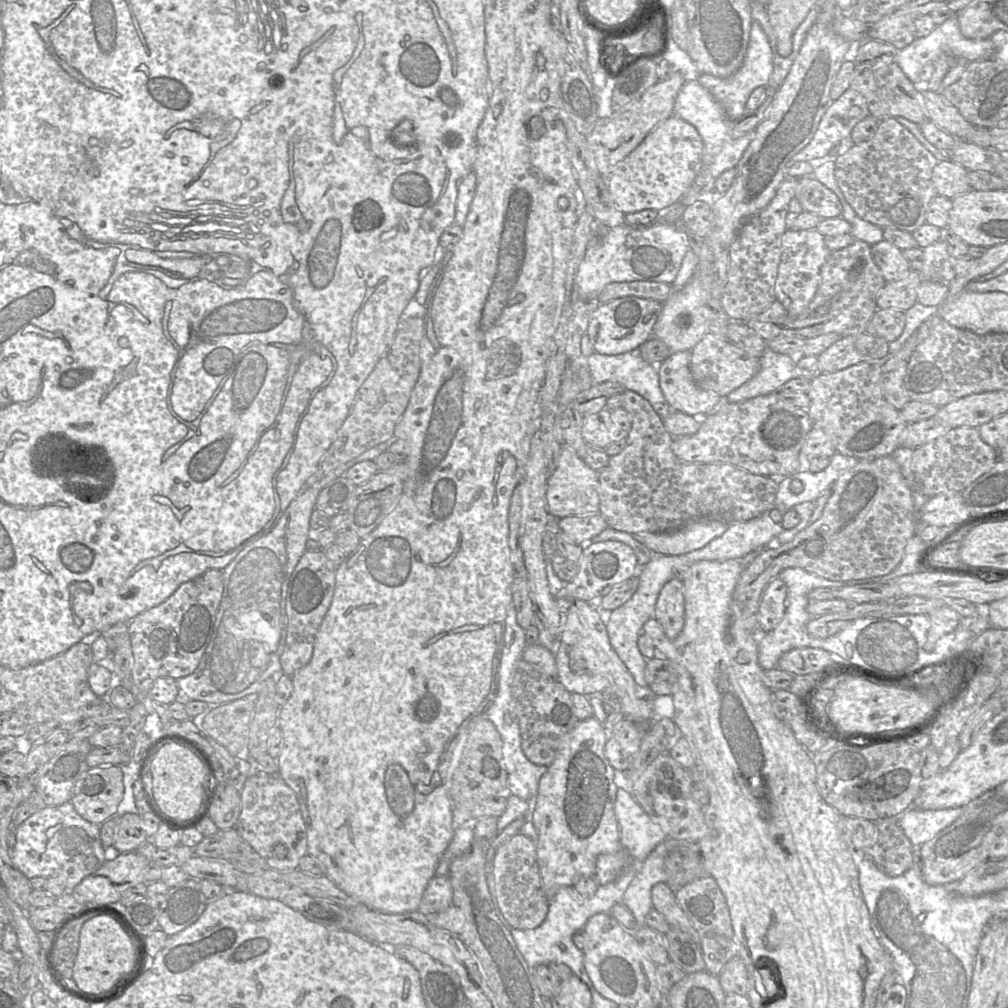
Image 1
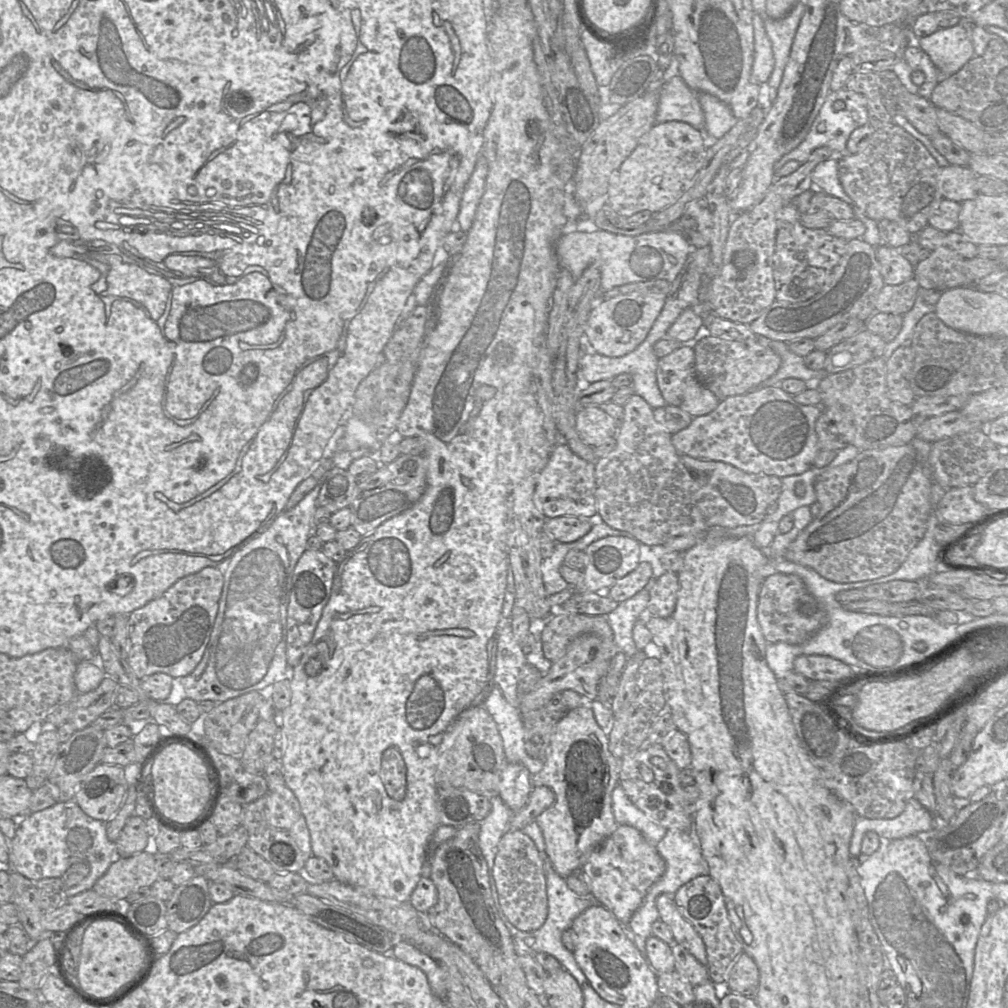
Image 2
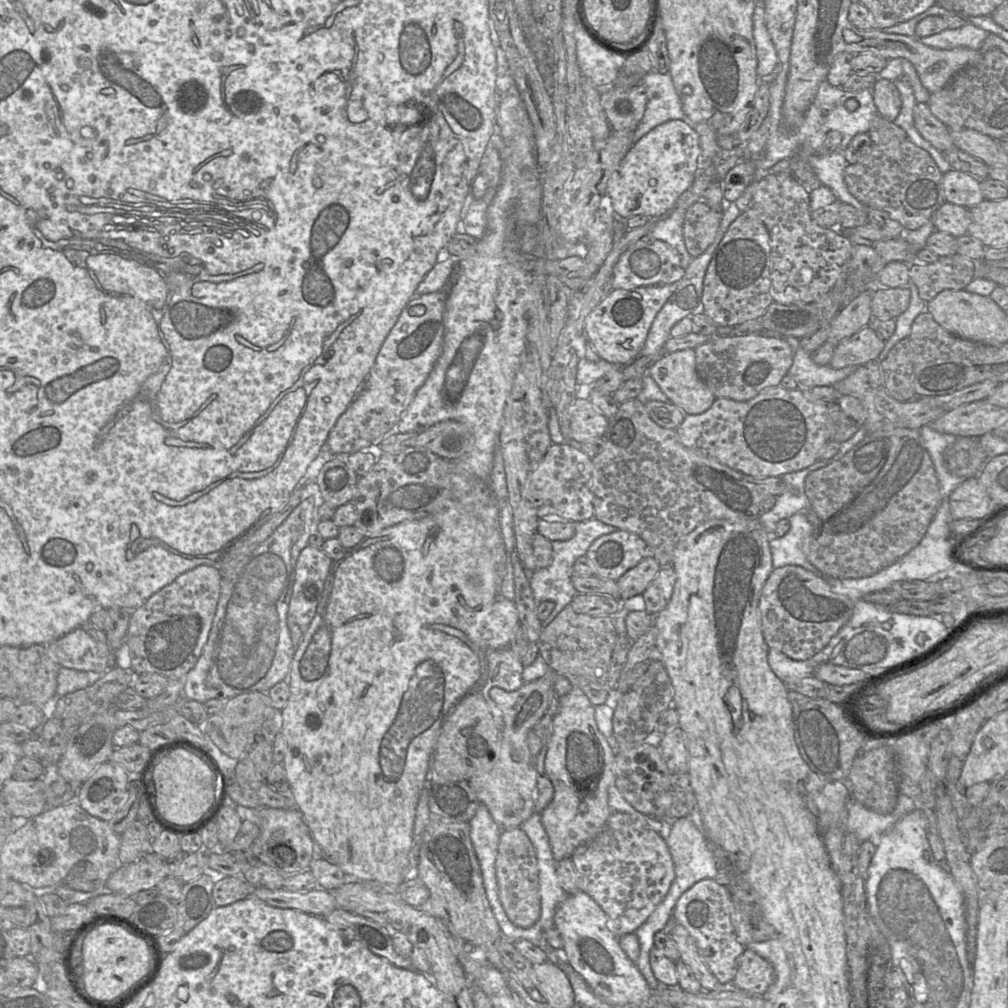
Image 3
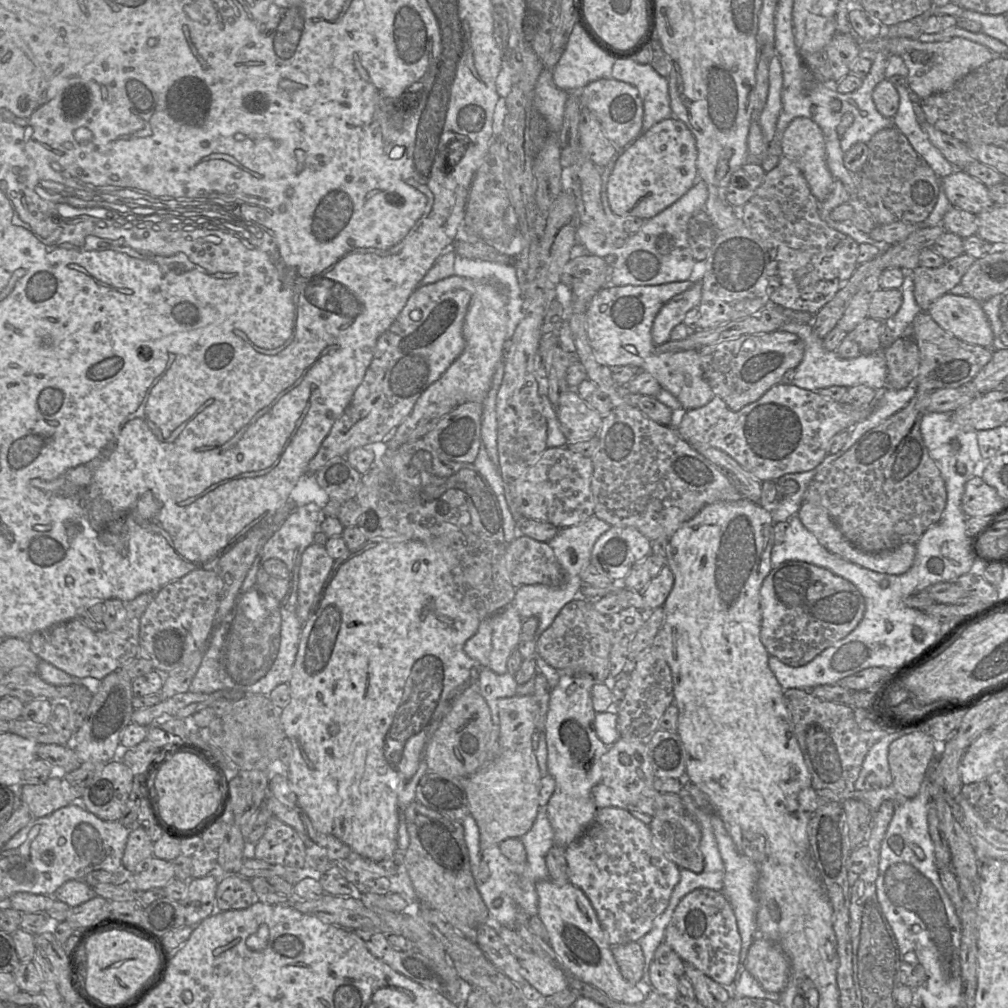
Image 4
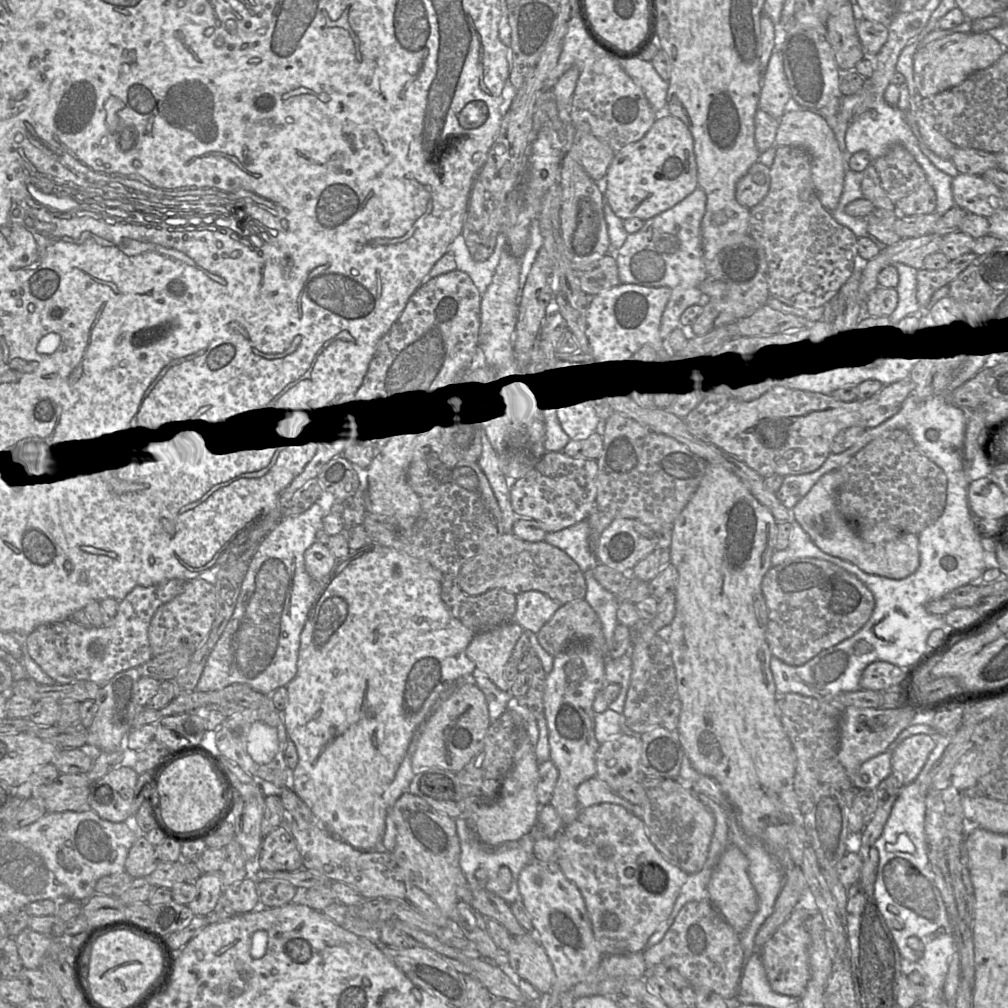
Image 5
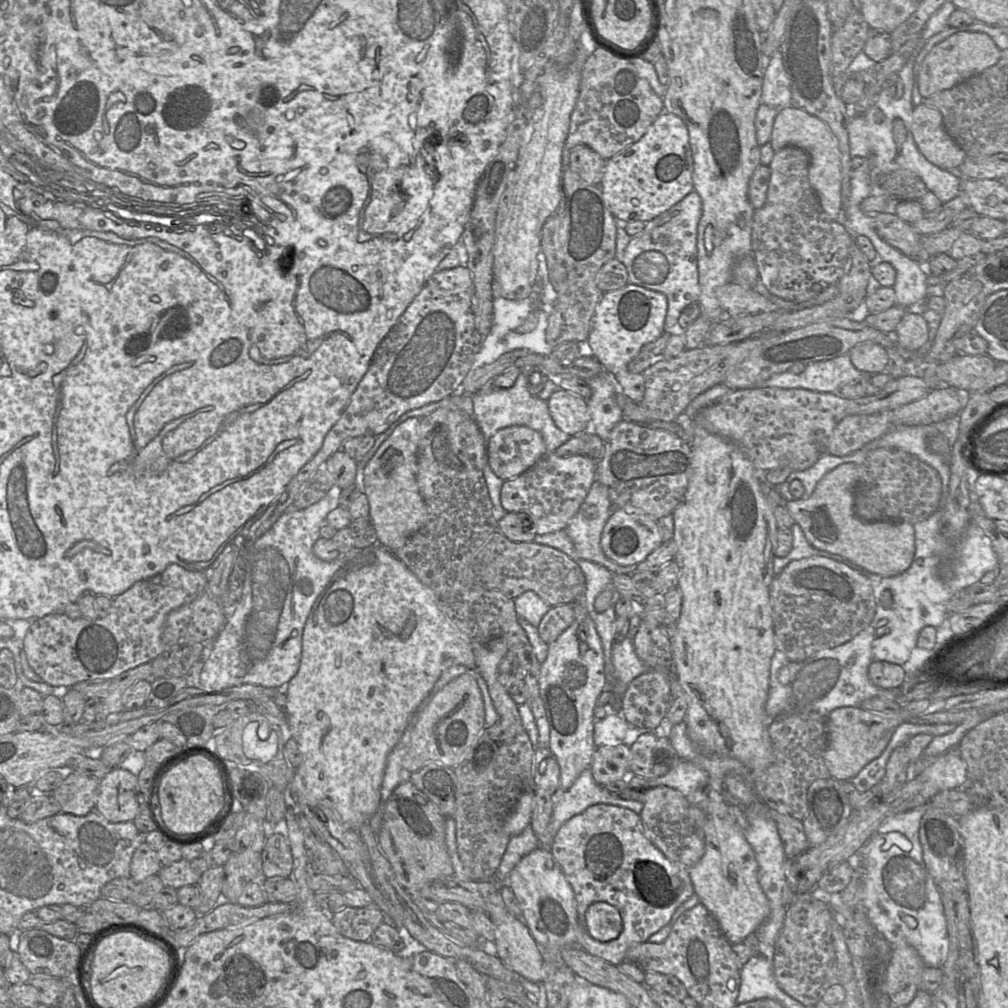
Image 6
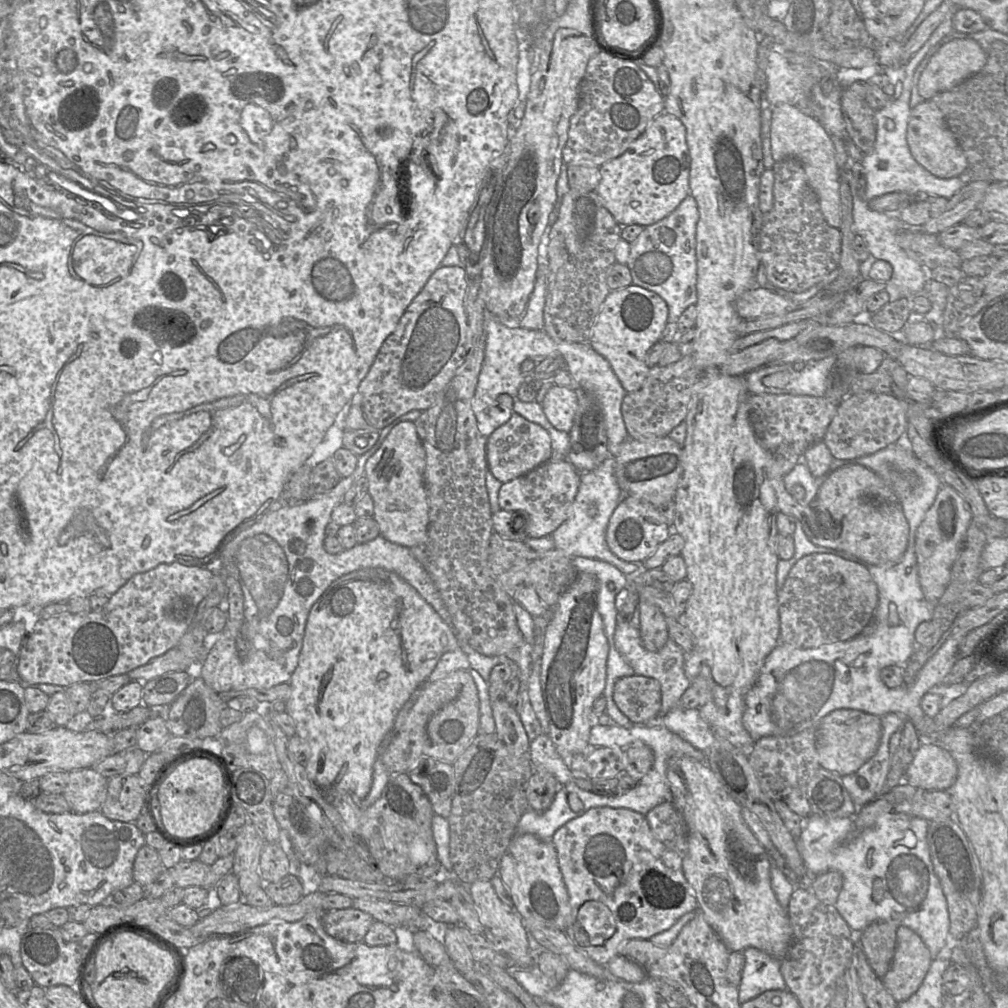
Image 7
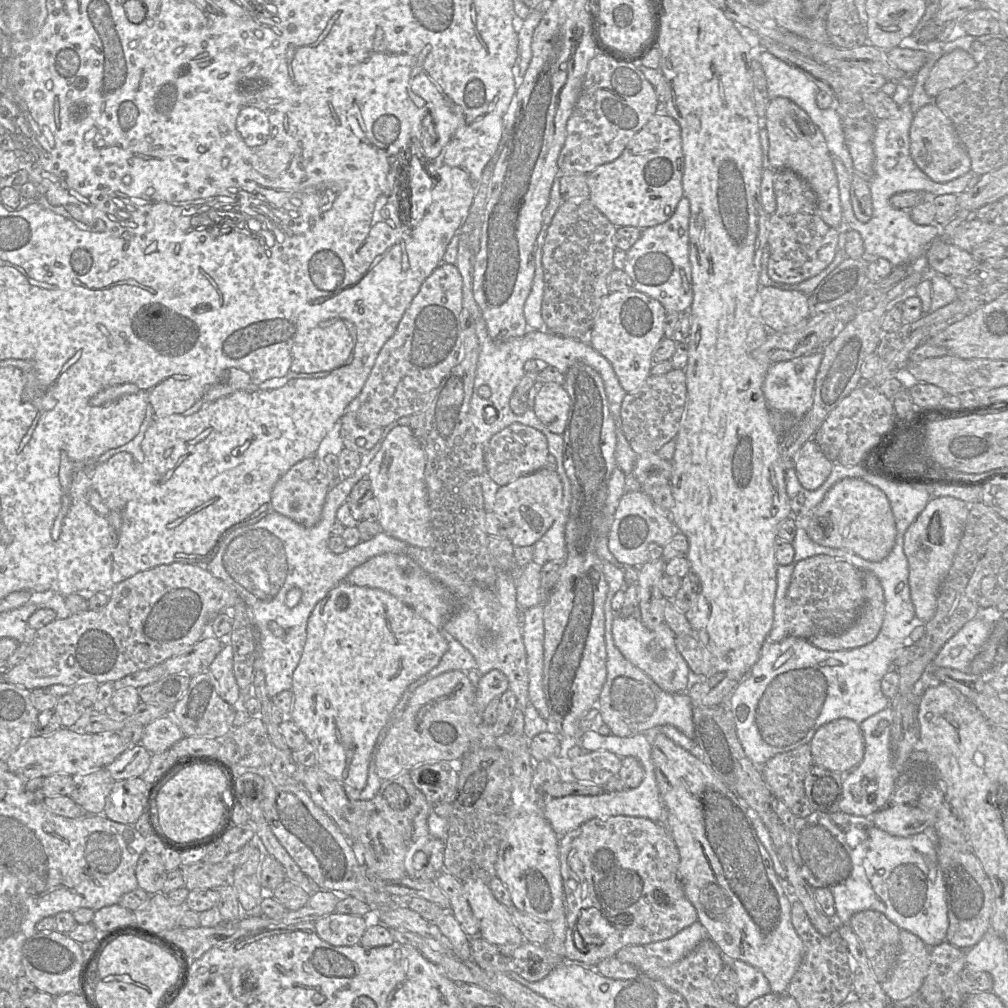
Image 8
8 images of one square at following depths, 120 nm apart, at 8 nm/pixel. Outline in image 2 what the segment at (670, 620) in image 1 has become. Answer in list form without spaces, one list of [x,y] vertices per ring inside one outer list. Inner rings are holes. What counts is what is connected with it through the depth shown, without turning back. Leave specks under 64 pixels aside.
[[[664,572],[650,589],[646,617],[667,618],[675,610],[679,590],[678,573]]]

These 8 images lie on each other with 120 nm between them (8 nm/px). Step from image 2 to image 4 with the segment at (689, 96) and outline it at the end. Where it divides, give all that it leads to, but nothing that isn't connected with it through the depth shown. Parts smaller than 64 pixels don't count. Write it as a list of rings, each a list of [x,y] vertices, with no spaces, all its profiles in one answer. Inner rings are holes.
[[[635,59],[615,60],[612,78],[637,88],[644,108],[641,133],[673,116],[668,78],[659,75],[650,64],[640,64]]]

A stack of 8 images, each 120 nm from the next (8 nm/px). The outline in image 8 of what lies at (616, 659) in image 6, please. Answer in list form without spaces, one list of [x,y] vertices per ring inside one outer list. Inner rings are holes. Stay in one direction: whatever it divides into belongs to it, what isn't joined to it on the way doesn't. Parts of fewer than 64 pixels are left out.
[[[617,613],[612,622],[612,636],[621,654],[647,674],[658,687],[669,693],[686,693],[690,686],[690,669],[676,647],[676,634],[665,622],[650,630],[632,615],[624,618]]]

